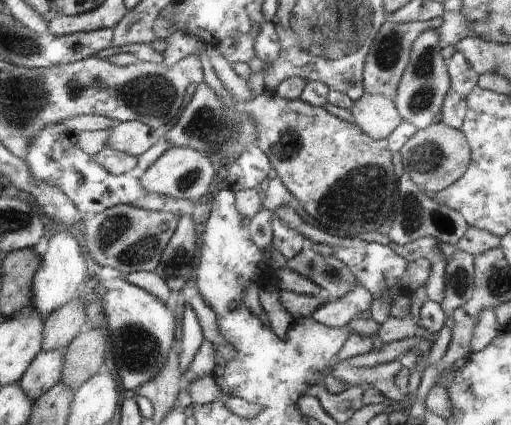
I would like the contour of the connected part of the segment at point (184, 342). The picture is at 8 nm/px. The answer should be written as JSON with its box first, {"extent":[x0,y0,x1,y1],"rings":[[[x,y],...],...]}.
{"extent":[177,302,204,374],"rings":[[[186,302],[183,314],[181,314],[181,334],[177,343],[178,361],[181,374],[189,368],[190,362],[195,358],[199,347],[202,345],[204,334],[199,324],[197,315],[190,304]]]}

